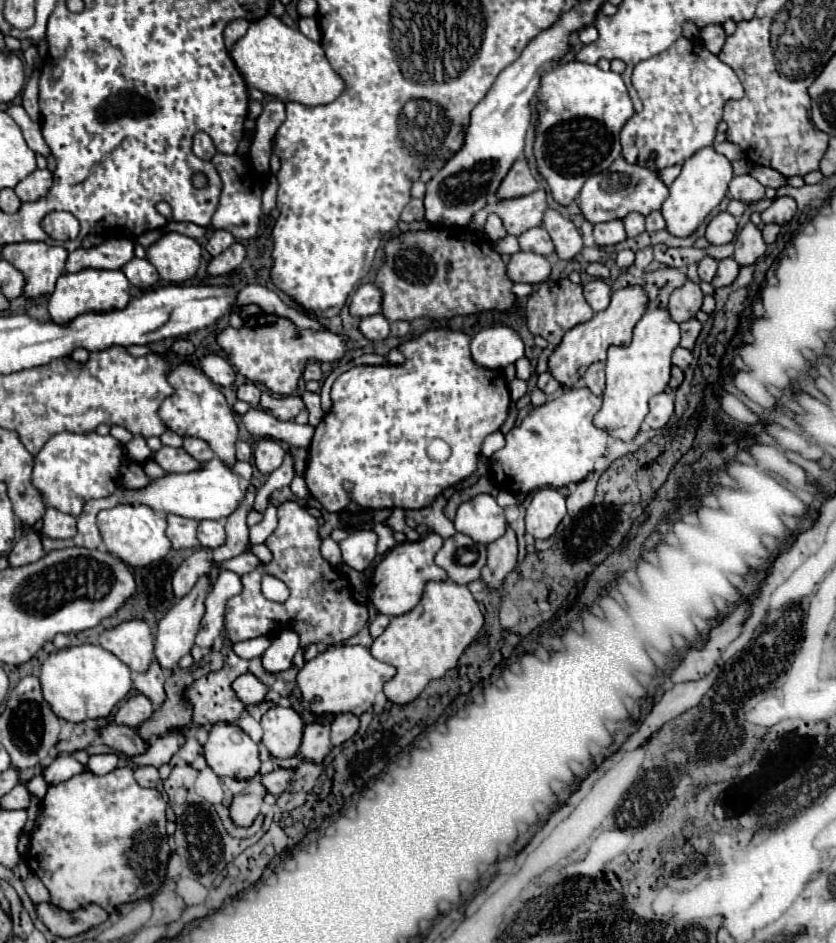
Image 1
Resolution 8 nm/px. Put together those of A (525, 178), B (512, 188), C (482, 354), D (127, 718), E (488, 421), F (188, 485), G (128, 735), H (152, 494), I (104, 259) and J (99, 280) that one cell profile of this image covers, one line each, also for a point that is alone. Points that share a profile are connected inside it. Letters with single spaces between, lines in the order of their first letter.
A B
C
D
E
F H
G
I
J

